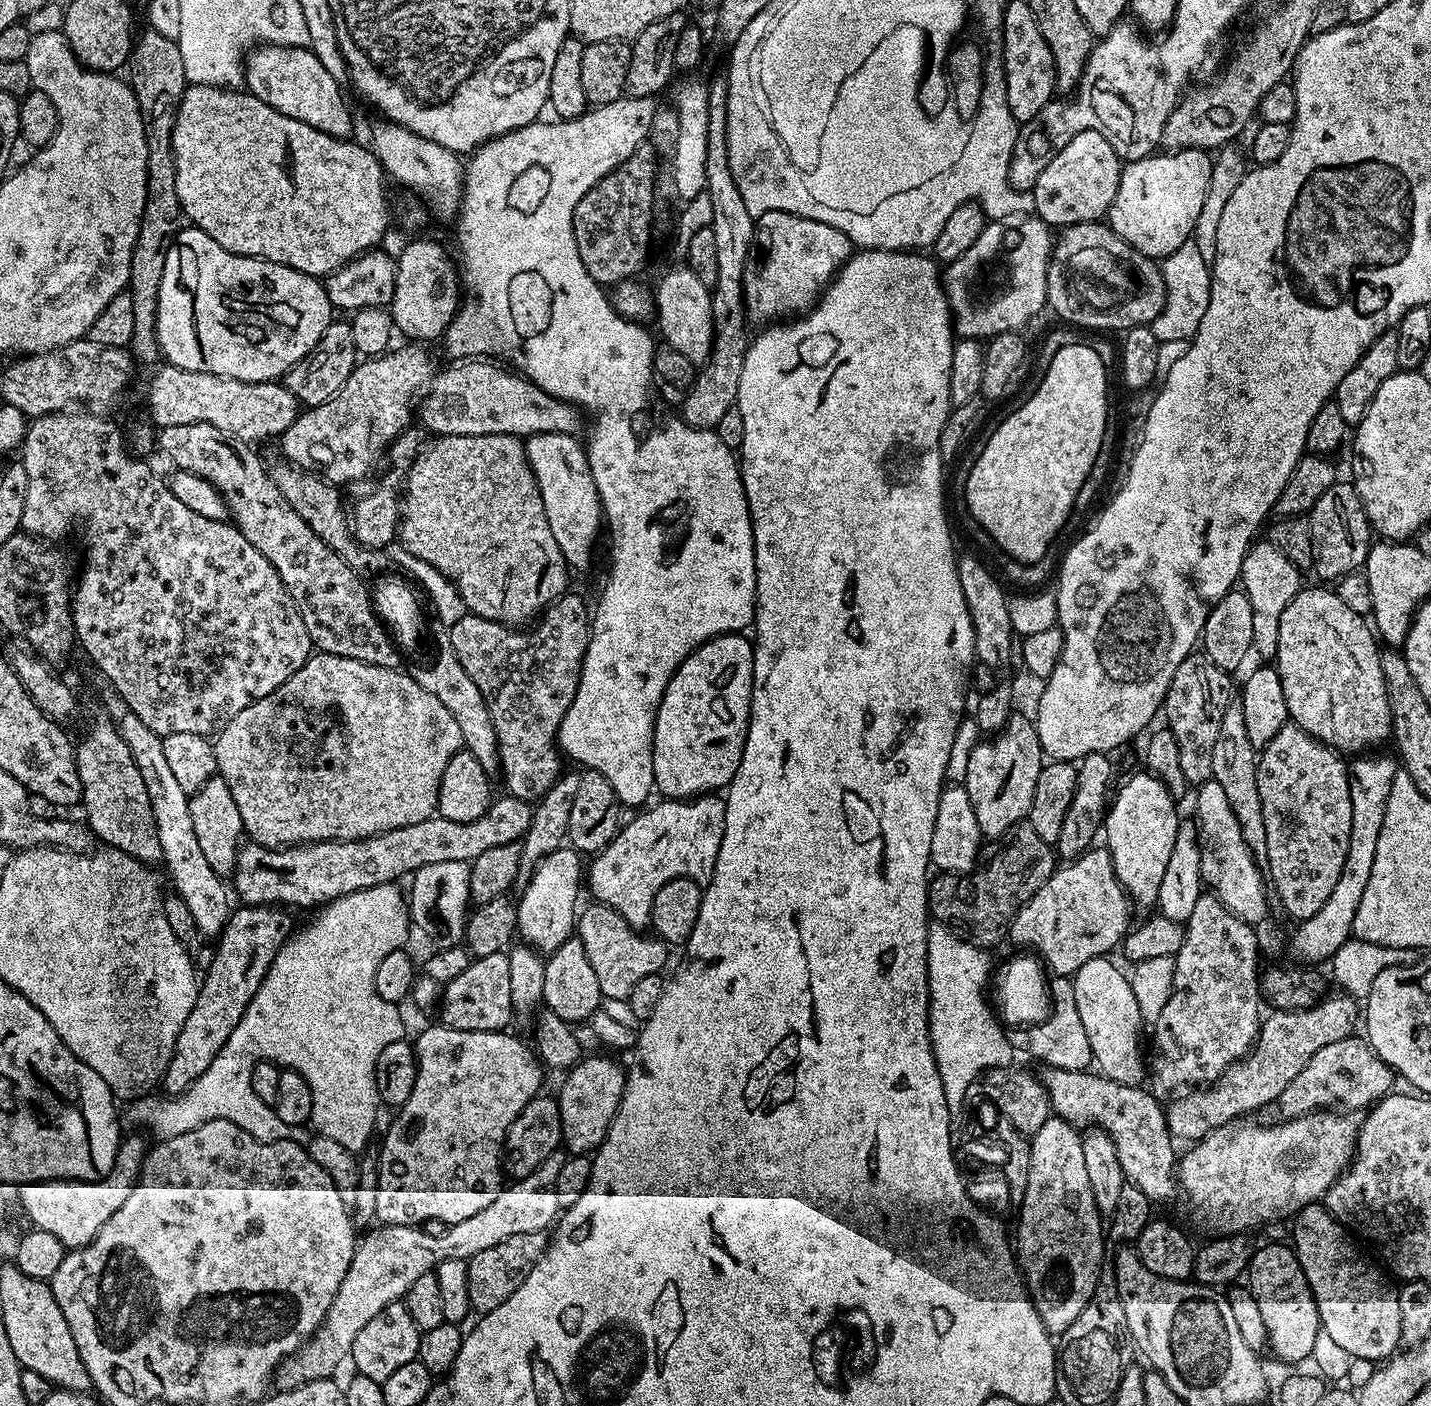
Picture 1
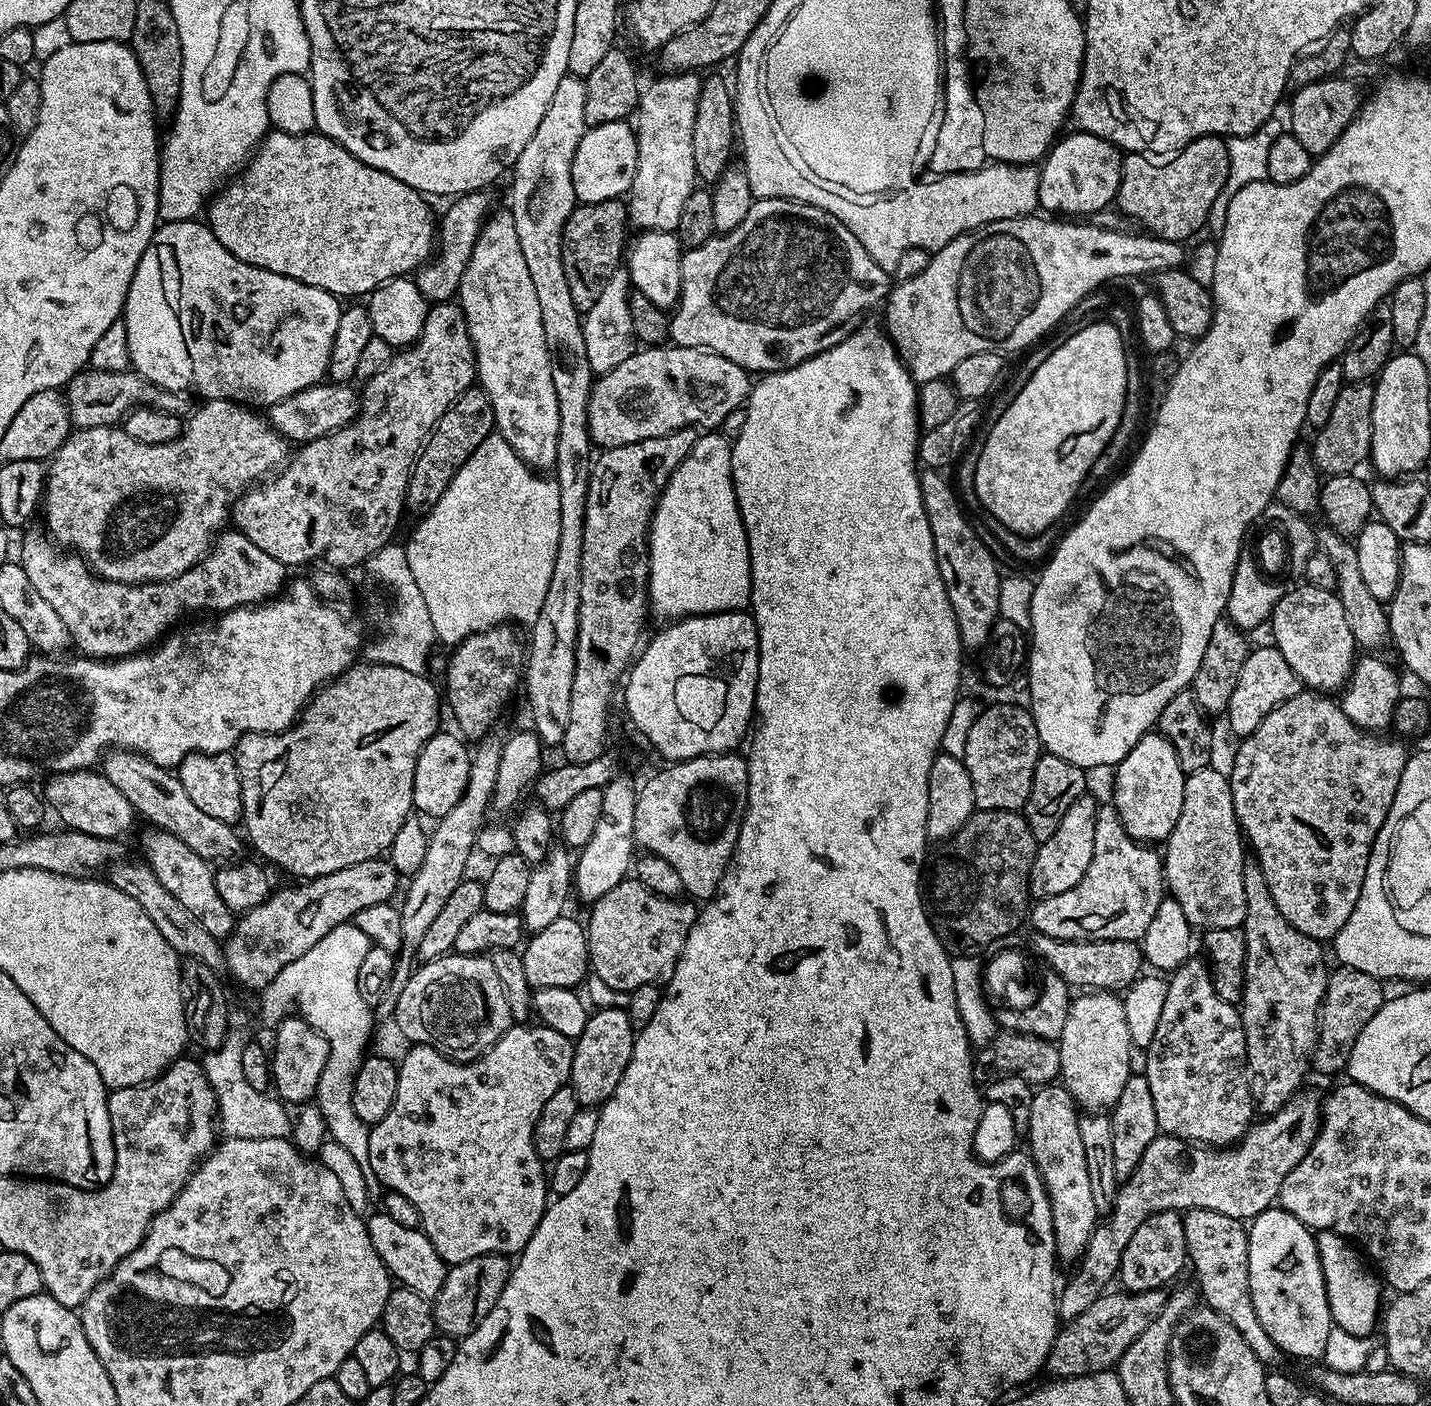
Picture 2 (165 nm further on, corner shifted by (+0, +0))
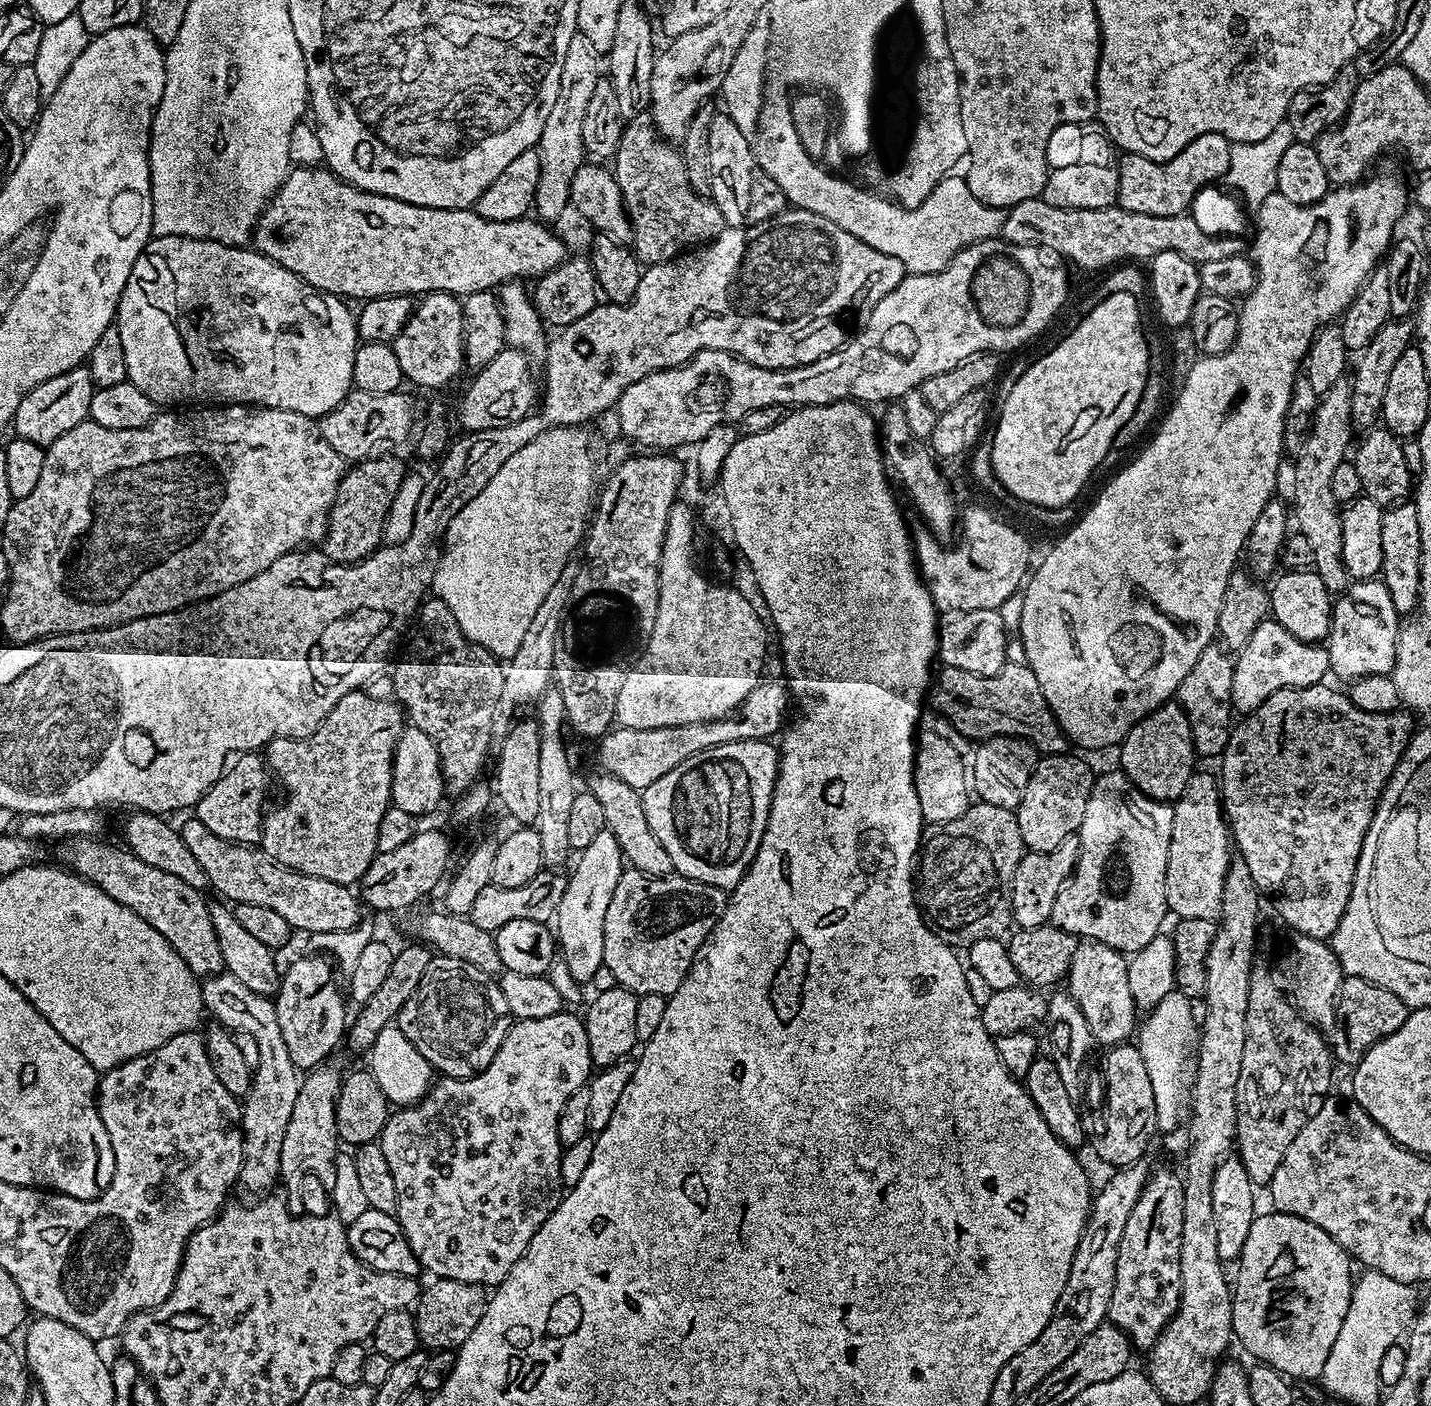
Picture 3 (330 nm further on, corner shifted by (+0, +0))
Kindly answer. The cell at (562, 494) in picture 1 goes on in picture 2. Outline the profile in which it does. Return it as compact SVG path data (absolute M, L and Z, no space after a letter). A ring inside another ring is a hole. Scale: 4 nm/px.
M496 210L484 221L482 230L478 234L478 242L474 242L474 254L466 266L466 274L460 283L458 303L460 309L466 314L466 324L470 330L470 338L476 351L476 375L479 387L484 389L492 403L494 418L496 419L495 431L499 432L503 440L510 442L510 446L524 459L529 468L533 470L551 469L556 463L556 455L558 454L558 394L554 394L552 359L546 346L546 330L542 330L542 306L538 306L538 293L534 291L534 282L530 278L530 270L526 267L526 257L522 255L522 245L518 243L518 230L514 230L514 218L511 212Z

